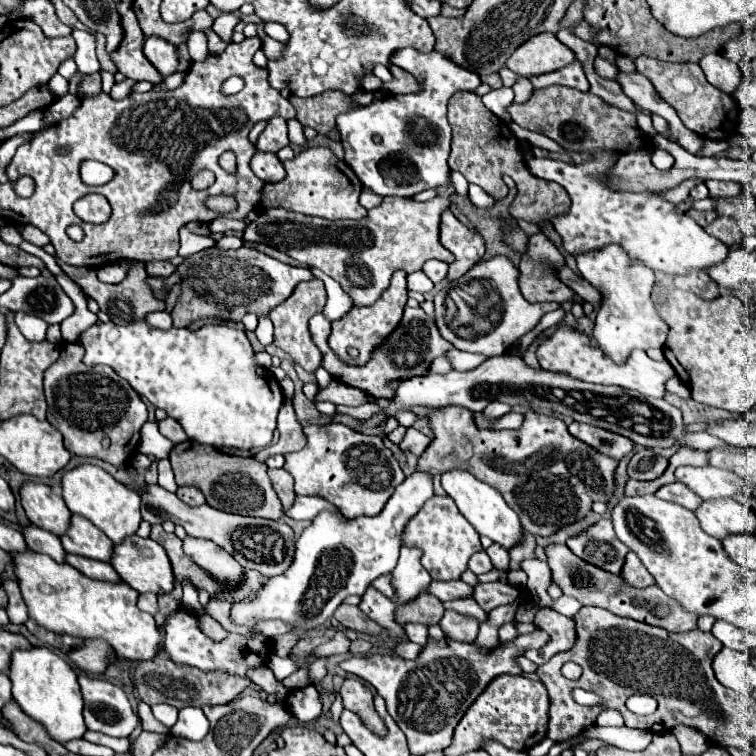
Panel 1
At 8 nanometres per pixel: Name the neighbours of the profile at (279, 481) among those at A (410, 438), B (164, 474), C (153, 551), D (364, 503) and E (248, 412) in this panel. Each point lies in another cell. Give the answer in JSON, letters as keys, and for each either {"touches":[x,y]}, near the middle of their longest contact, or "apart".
{"A":"apart","B":"apart","C":"apart","D":{"touches":[292,479]},"E":"apart"}

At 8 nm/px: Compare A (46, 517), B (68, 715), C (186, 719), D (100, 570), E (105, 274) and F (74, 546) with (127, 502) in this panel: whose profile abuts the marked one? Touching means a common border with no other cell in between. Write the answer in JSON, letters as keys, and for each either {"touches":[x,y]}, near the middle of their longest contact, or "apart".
{"A":{"touches":[65,503]},"B":"apart","C":"apart","D":"apart","E":"apart","F":{"touches":[95,525]}}

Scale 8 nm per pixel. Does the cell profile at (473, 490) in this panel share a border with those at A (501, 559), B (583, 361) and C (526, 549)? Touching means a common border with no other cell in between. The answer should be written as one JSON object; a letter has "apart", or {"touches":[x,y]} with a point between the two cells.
{"A":{"touches":[500,545]},"B":"apart","C":{"touches":[517,541]}}

